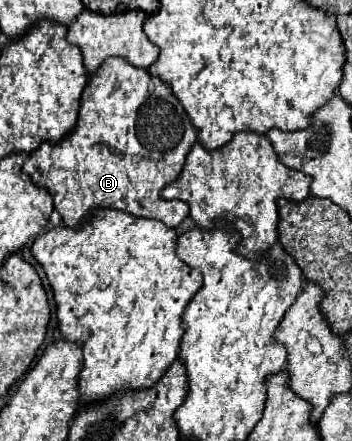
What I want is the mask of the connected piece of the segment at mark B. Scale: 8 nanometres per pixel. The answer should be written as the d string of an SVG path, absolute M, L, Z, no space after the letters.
M107 58L83 90L75 130L59 144L43 144L39 150L31 152L23 164L23 172L31 176L33 184L45 188L53 196L55 210L69 228L83 226L95 208L119 208L133 216L155 218L169 228L177 228L189 216L189 206L175 200L163 200L159 194L167 184L179 178L185 158L195 142L197 134L189 116L159 78L151 76L143 68L131 66L123 58Z

